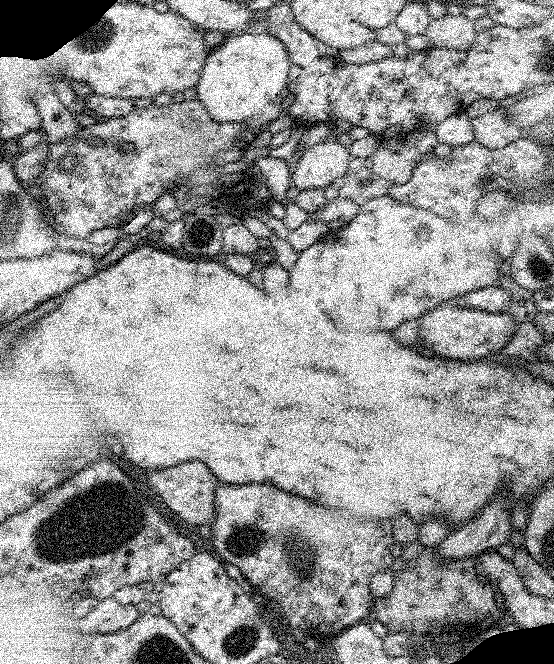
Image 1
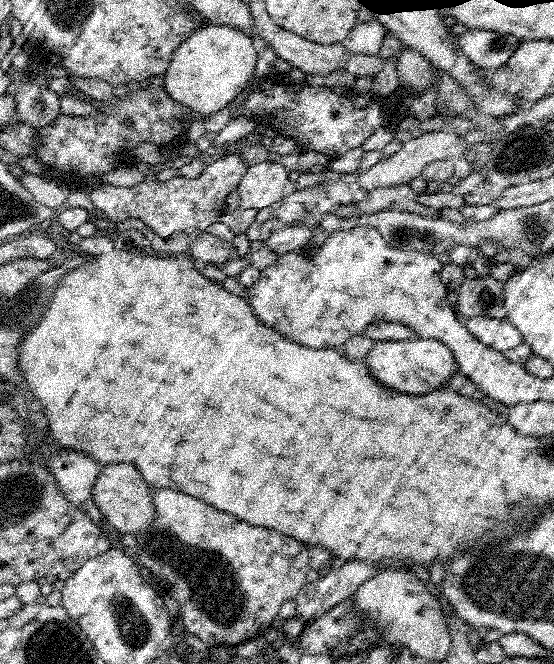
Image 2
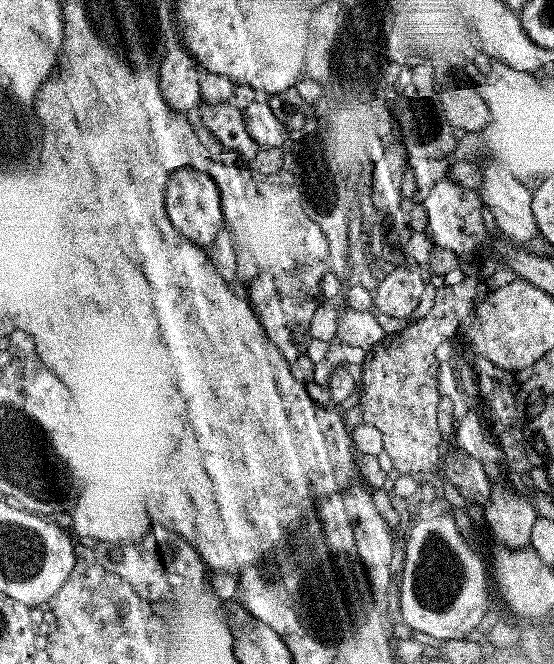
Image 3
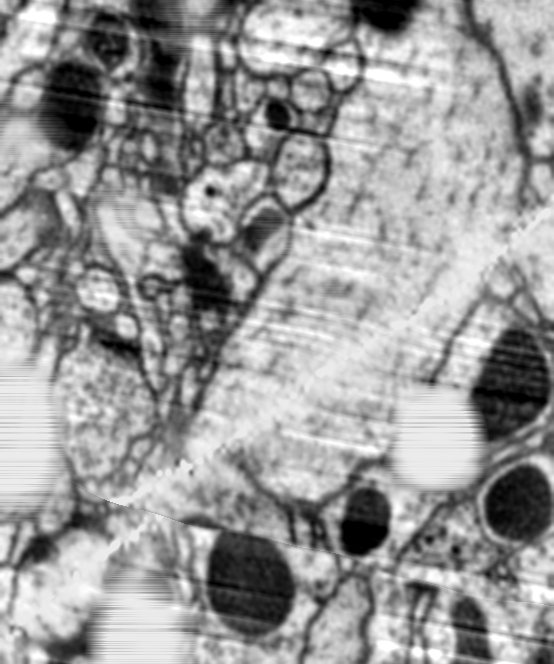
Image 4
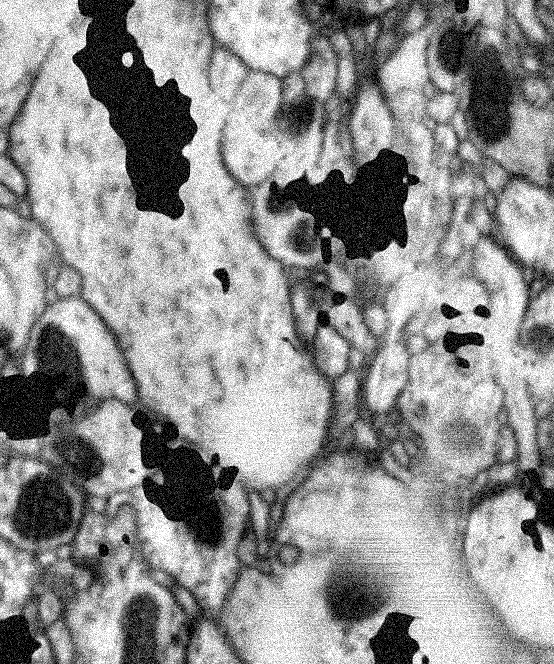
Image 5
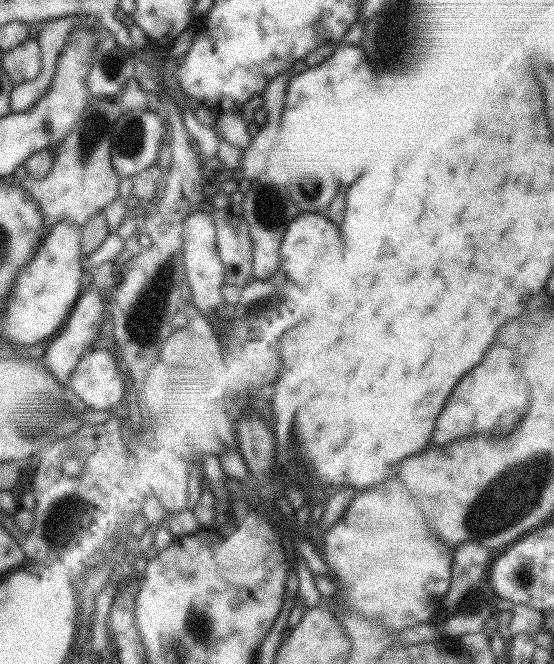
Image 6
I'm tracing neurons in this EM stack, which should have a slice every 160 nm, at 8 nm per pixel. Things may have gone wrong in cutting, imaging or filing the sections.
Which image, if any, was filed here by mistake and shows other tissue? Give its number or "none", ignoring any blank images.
none

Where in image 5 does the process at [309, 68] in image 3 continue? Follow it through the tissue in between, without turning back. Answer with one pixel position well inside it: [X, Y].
[373, 125]

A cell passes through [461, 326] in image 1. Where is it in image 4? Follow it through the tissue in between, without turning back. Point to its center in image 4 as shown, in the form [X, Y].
[299, 170]

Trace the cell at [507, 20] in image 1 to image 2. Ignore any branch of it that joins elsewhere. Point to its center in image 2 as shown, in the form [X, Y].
[487, 50]

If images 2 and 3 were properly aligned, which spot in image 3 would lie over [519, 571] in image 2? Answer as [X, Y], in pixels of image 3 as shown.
[23, 136]

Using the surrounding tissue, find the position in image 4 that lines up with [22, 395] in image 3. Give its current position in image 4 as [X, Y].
[503, 344]

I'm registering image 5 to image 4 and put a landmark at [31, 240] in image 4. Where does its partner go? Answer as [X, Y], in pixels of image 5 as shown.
[535, 247]

